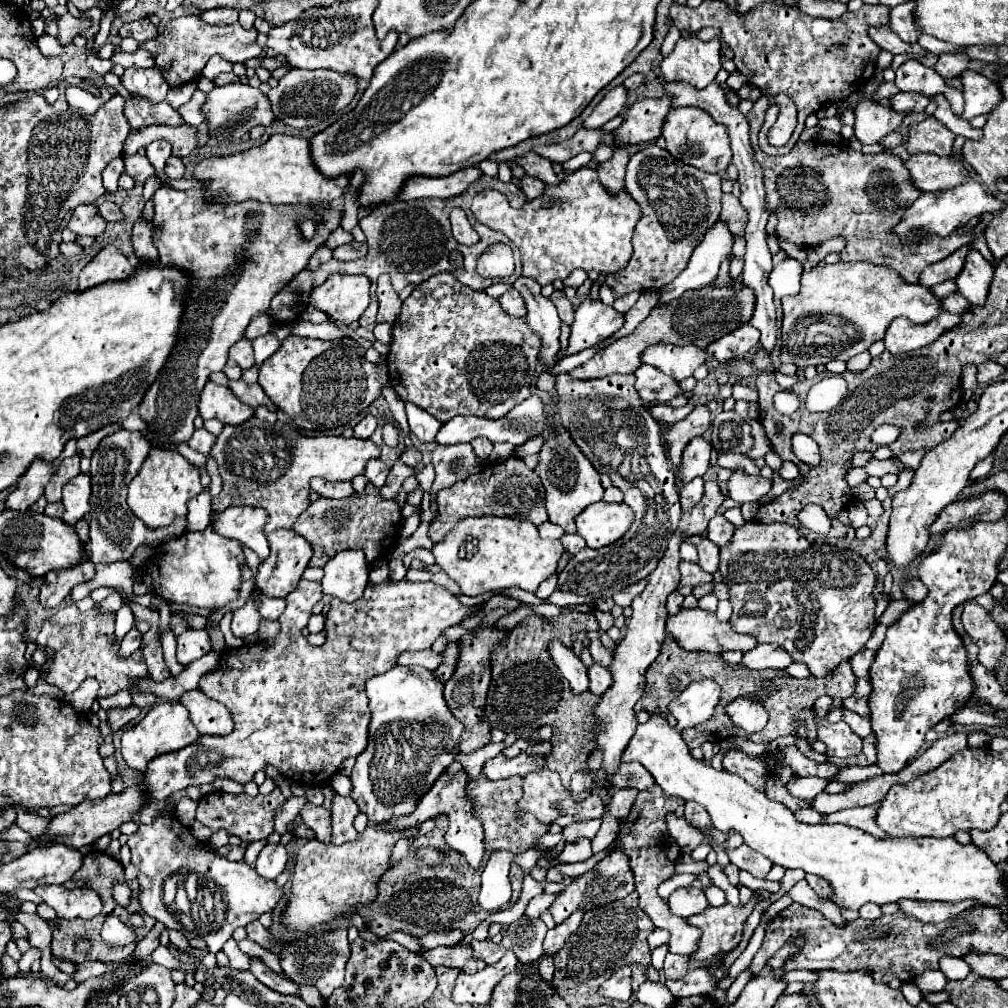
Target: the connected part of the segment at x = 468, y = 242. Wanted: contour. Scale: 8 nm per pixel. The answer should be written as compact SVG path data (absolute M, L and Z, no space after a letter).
M455 208L451 212L451 228L453 228L453 237L466 246L472 246L479 242L479 234L475 232L475 228L469 224L467 216L463 210Z

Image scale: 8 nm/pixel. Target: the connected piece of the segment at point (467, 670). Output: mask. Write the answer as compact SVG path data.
M481 628L477 632L477 636L467 636L461 640L461 656L459 656L459 664L457 670L453 674L451 680L445 682L445 700L447 706L451 708L451 712L455 714L455 718L465 724L465 732L459 740L461 744L461 752L463 754L473 754L475 750L487 746L491 742L491 724L485 718L485 698L487 698L487 690L489 690L489 682L491 682L491 666L489 666L489 656L491 650L495 648L497 642L501 642L505 638L507 632L503 630L495 630L495 628Z

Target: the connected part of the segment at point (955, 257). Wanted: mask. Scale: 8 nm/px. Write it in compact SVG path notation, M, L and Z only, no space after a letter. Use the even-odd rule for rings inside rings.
M963 246L963 248L959 248L955 254L951 254L951 258L927 266L927 268L921 272L921 276L919 276L919 284L927 286L927 288L933 288L933 286L939 284L939 282L957 278L959 272L963 270L963 262L965 262L967 252L969 252L969 246Z

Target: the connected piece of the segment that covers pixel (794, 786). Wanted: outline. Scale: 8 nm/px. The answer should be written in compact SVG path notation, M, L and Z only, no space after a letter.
M797 777L787 784L787 790L795 797L813 800L819 792L823 792L827 780L818 777Z

